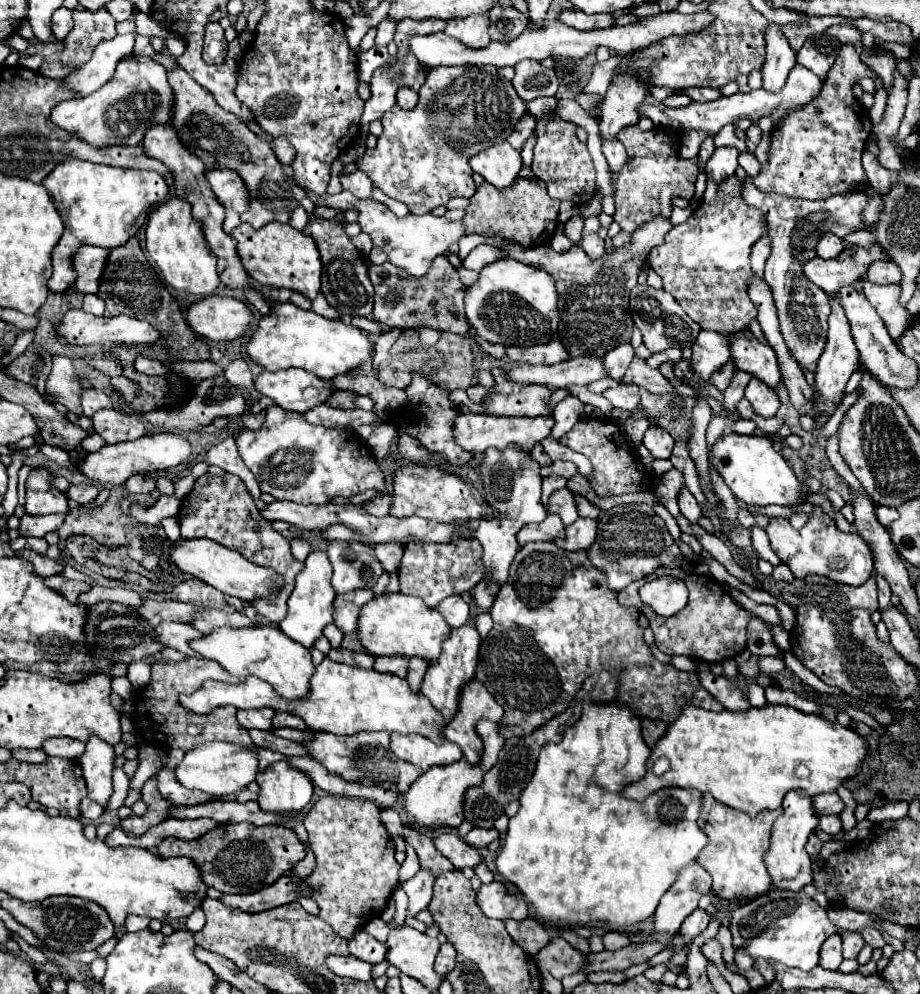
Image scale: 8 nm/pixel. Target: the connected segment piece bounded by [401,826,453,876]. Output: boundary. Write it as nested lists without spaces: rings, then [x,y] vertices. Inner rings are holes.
[[[403,826],[403,836],[401,836],[407,844],[411,844],[419,856],[419,864],[423,870],[439,876],[441,872],[453,870],[451,862],[433,846],[431,838],[427,834],[421,834],[419,830],[413,830],[411,826]]]

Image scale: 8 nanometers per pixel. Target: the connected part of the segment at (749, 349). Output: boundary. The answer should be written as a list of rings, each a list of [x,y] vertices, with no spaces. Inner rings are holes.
[[[741,332],[731,334],[731,358],[737,362],[737,368],[749,372],[751,376],[765,382],[769,388],[781,384],[781,372],[773,348],[767,342],[757,342],[753,334],[749,338],[739,338]]]

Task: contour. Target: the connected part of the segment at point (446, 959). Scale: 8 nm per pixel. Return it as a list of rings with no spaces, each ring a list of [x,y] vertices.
[[[445,942],[445,944],[441,944],[441,948],[439,948],[439,954],[437,954],[437,958],[435,958],[435,970],[441,974],[441,976],[445,976],[449,970],[453,970],[455,968],[455,950],[453,950],[453,946],[449,944],[449,942]]]

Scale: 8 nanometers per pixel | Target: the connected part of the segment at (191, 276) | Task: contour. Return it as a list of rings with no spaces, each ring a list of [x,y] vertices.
[[[171,198],[155,208],[147,222],[147,252],[161,268],[167,284],[171,284],[179,292],[191,292],[197,296],[211,296],[219,288],[219,272],[217,258],[205,246],[205,238],[201,238],[201,226],[191,216],[189,202],[181,202],[181,198]]]

